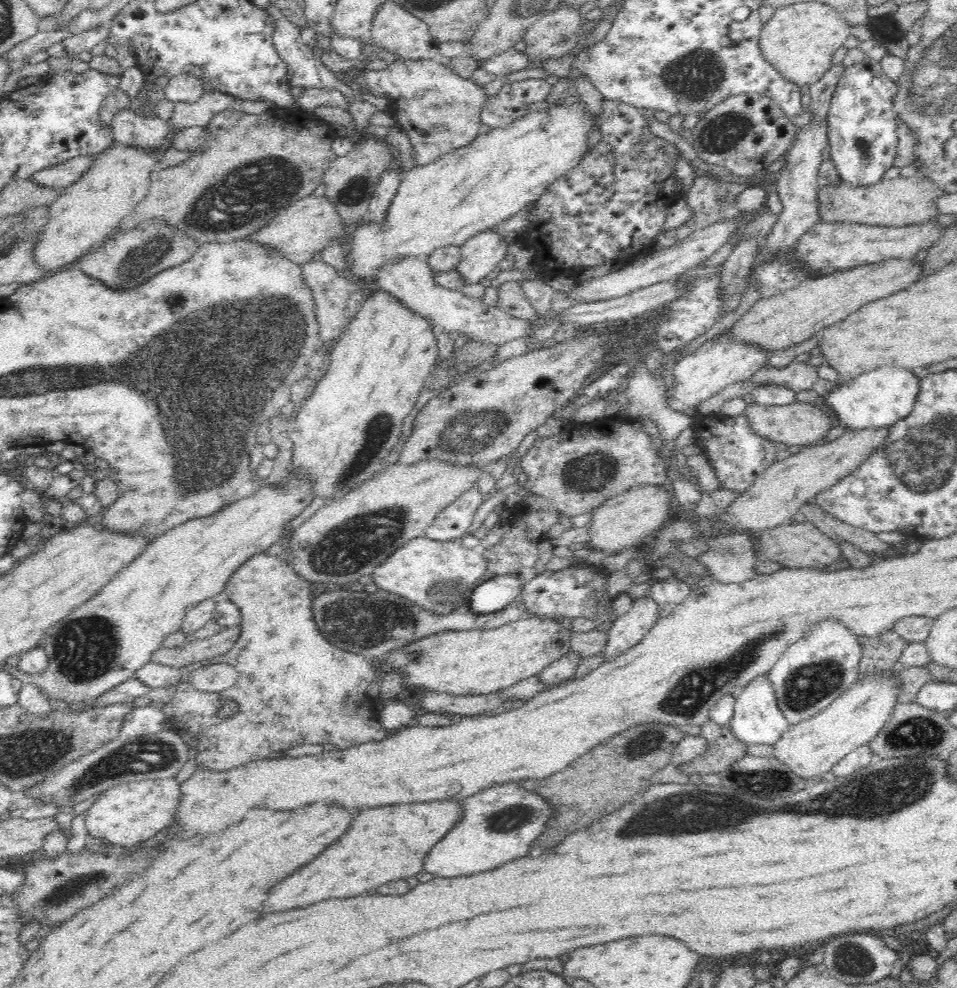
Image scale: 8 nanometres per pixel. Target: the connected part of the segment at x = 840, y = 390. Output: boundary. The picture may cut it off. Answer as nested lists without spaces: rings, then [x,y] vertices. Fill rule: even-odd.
[[[882,366],[882,368],[872,369],[872,372],[865,372],[854,380],[838,383],[838,386],[824,396],[824,401],[838,417],[846,430],[862,430],[891,426],[901,419],[906,419],[912,412],[916,398],[920,394],[920,379],[908,370],[898,370],[896,366]]]

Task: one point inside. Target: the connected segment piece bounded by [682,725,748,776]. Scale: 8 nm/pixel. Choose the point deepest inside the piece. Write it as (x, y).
(727, 749)

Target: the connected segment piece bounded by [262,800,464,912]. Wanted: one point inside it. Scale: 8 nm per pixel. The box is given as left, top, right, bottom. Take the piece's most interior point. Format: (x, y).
(388, 843)

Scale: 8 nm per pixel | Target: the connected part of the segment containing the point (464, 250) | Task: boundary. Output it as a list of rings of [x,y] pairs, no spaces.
[[[492,229],[483,230],[462,244],[460,262],[455,271],[467,284],[482,284],[491,278],[508,250],[506,237]]]

